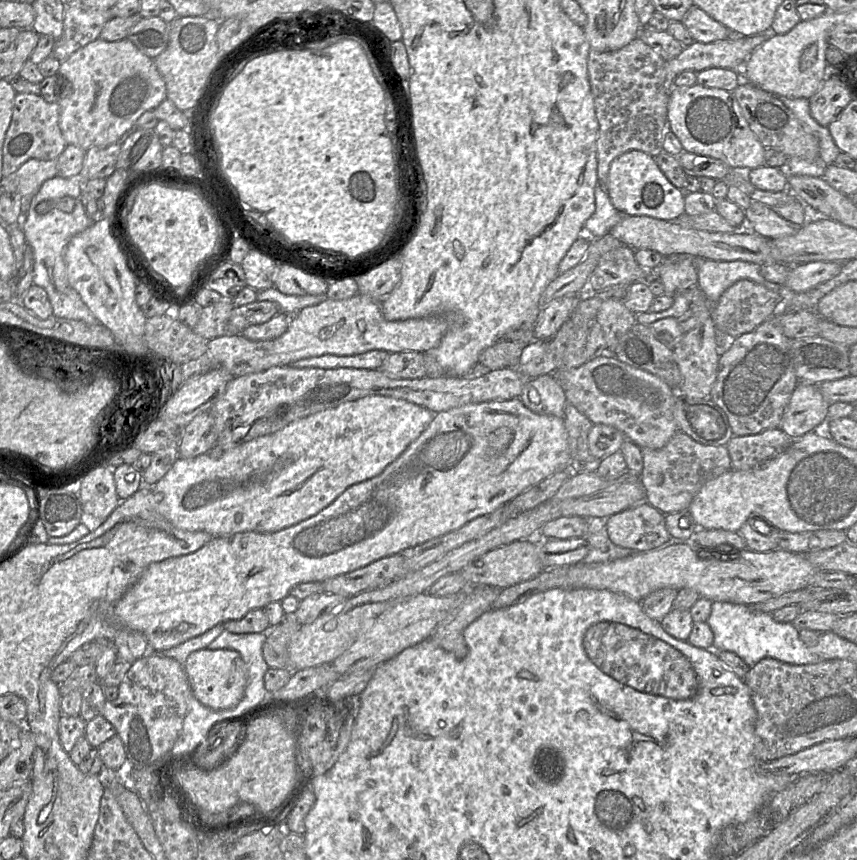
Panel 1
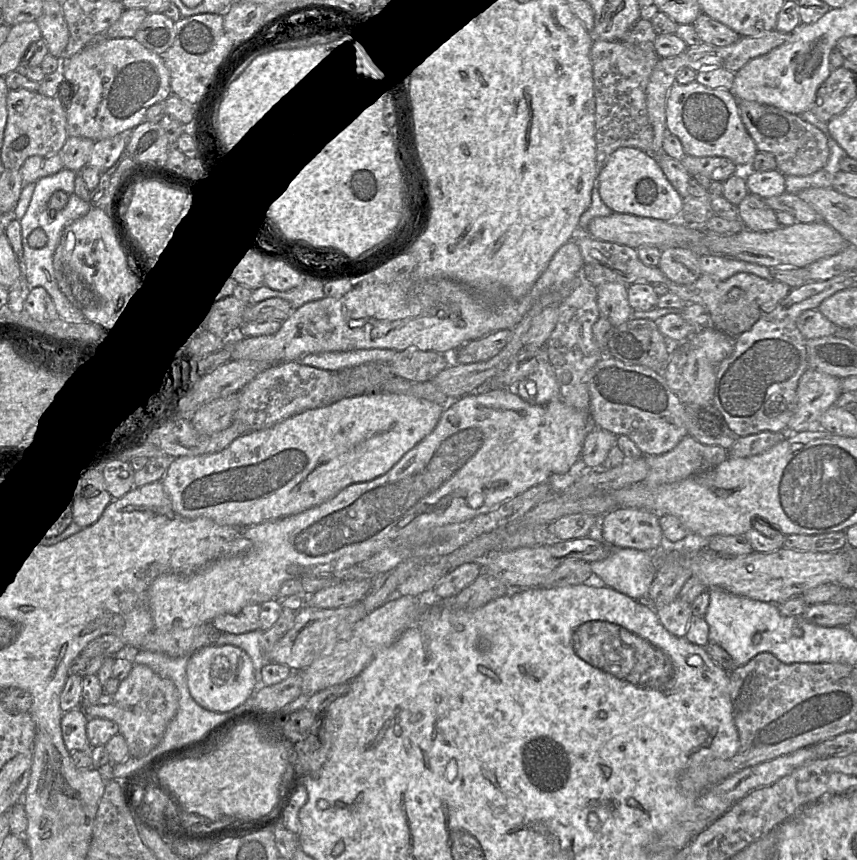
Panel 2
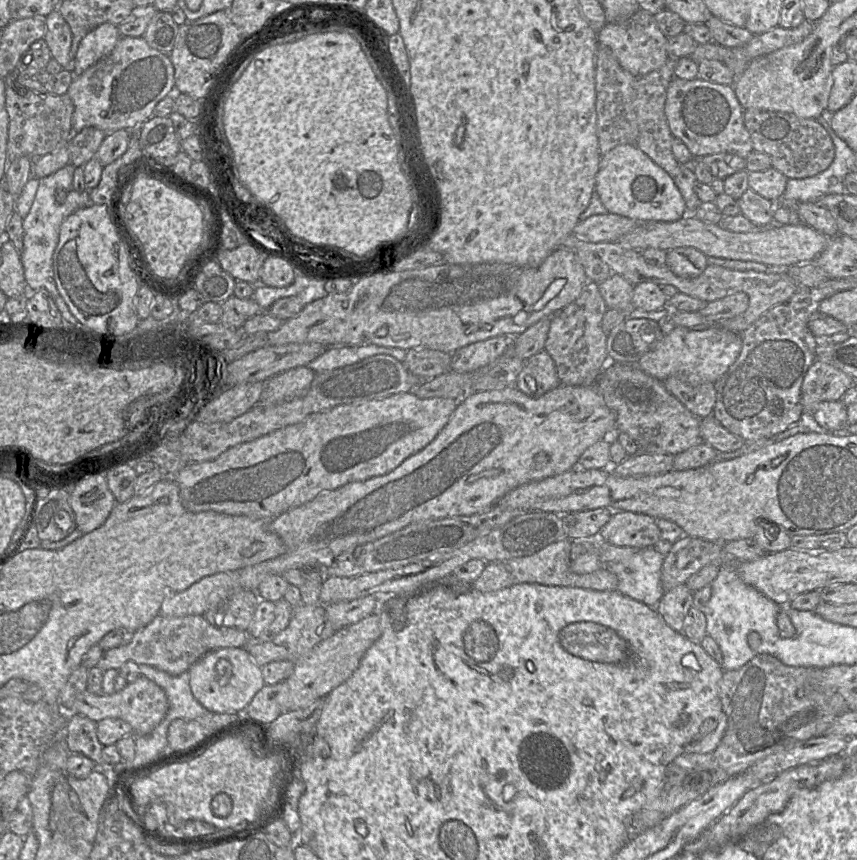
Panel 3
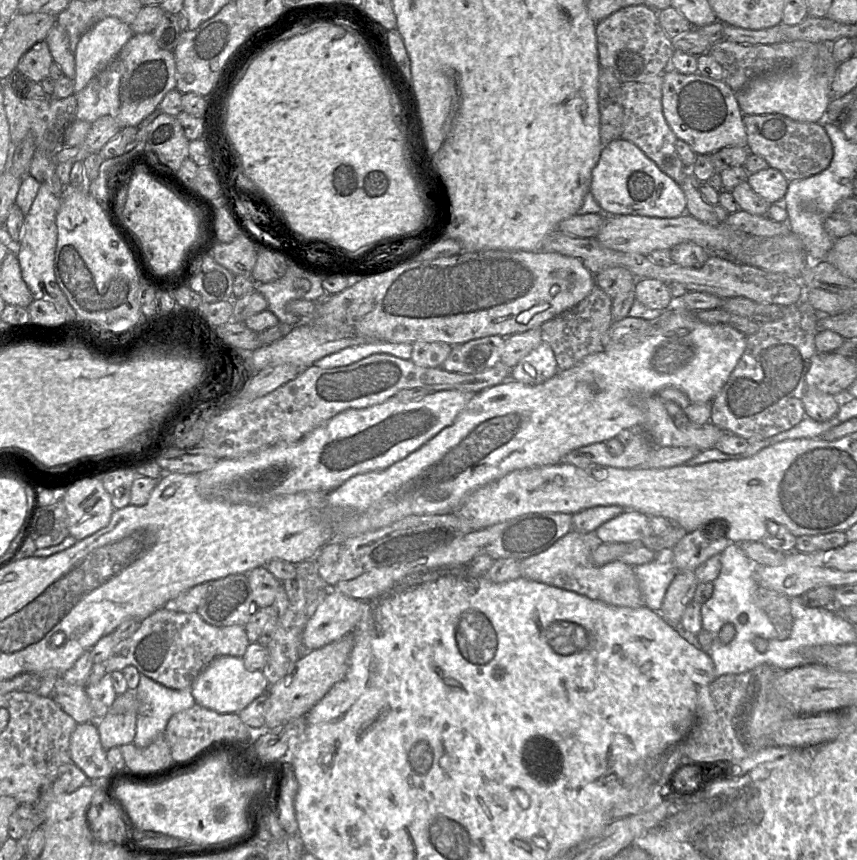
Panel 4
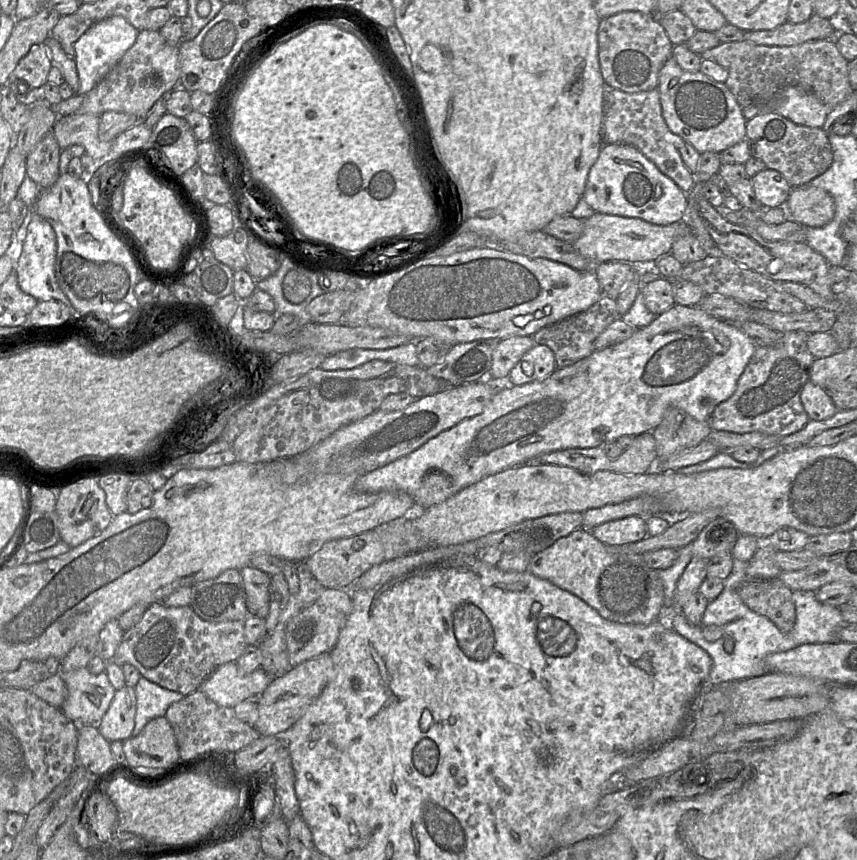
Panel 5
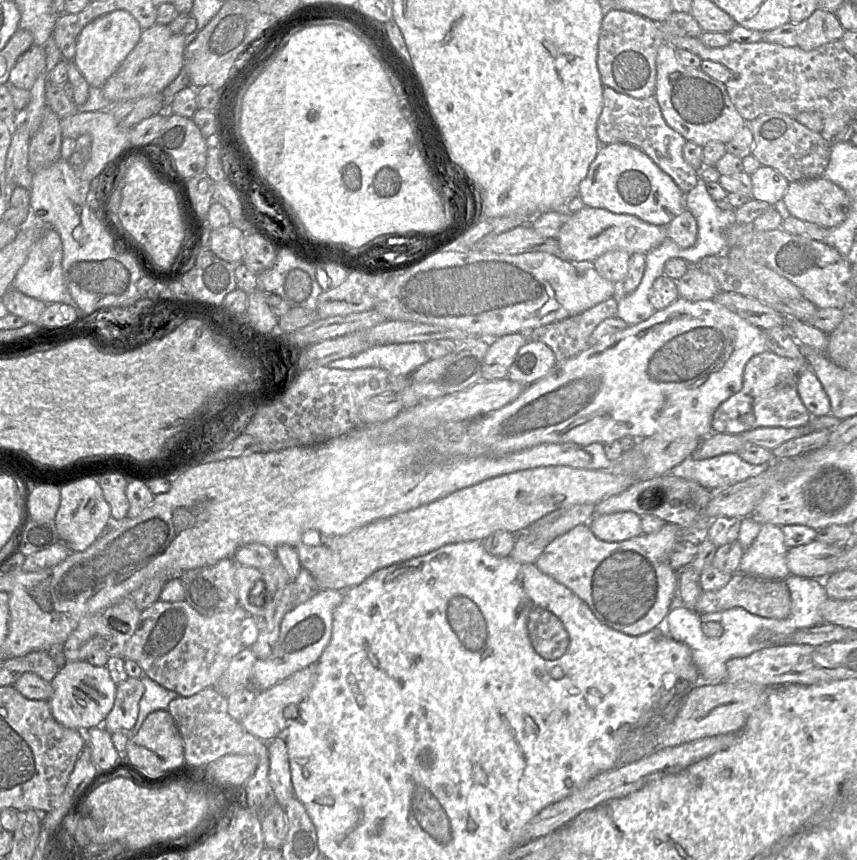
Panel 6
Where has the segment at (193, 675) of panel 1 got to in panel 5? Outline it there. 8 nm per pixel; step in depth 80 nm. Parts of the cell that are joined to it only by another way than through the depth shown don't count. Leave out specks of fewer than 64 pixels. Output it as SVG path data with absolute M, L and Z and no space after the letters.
M228 662L219 666L198 690L219 706L234 708L249 697L260 696L271 679L261 667L244 674L235 662Z

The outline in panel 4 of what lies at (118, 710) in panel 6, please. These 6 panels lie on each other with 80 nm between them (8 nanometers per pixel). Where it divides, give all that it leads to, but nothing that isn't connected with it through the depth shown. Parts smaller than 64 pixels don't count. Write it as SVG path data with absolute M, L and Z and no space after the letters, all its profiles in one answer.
M108 713L97 721L97 729L103 748L109 750L132 743L136 733L137 717L137 713Z

